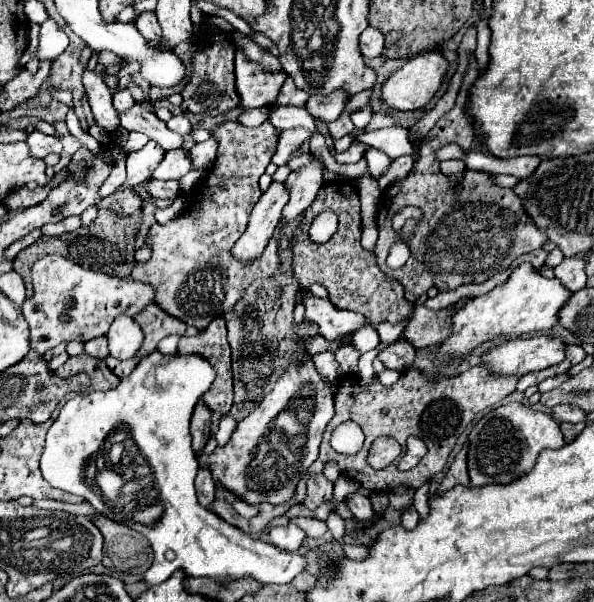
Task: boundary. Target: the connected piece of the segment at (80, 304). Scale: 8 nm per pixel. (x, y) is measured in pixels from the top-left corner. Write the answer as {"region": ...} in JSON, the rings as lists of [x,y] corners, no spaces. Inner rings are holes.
{"region":[[[61,255],[41,257],[31,269],[31,277],[33,277],[35,295],[21,305],[21,311],[23,311],[23,315],[29,323],[29,329],[31,329],[31,349],[37,351],[39,355],[45,355],[45,351],[57,347],[59,343],[69,343],[69,341],[85,343],[91,337],[105,335],[107,329],[111,327],[111,323],[119,315],[135,317],[147,305],[155,303],[155,287],[153,285],[143,283],[143,281],[133,281],[133,279],[111,277],[111,275],[105,275],[105,273],[99,273],[99,271],[89,271],[89,269],[83,269],[75,261],[65,259]]]}

